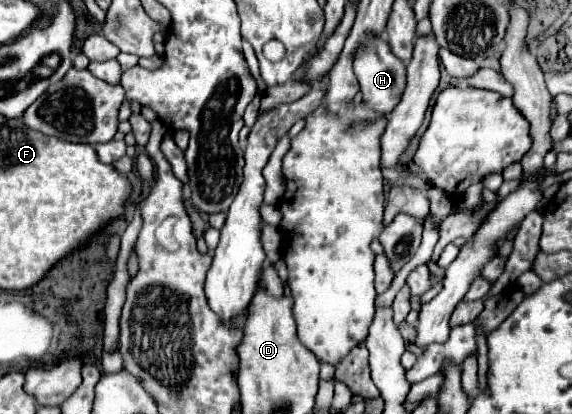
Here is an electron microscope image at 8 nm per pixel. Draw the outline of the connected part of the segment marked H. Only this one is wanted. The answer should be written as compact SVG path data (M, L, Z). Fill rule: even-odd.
M371 38L367 40L367 44L363 44L363 48L359 50L355 62L353 62L353 70L355 76L361 84L361 94L363 94L363 102L377 112L383 118L389 118L389 114L393 112L393 108L399 104L401 94L405 90L405 64L399 62L399 58L395 58L391 54L391 48L387 46L385 40L381 38Z

